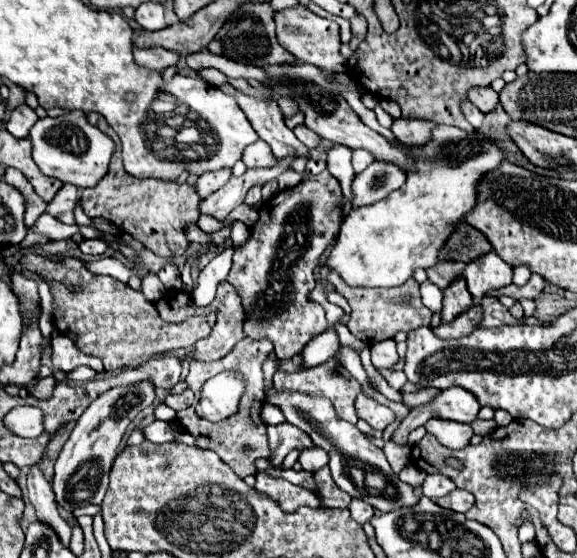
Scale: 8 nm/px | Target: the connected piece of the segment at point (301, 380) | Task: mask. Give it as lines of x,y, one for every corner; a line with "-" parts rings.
327,360
327,362
317,366
317,368
311,368
307,372
285,372
285,370
277,370
275,376
273,376
273,384
277,390
299,390
303,394
311,394
311,396
323,396
323,398
329,398
333,404
335,404
335,410
339,414
339,418
351,422
351,424
357,424
357,412
355,412
355,398
361,392
361,384
349,374
349,372
333,362
333,360

